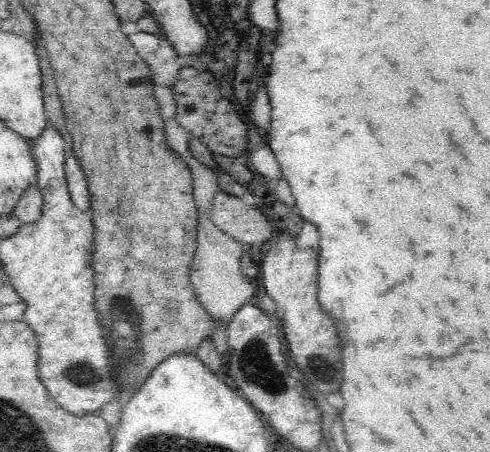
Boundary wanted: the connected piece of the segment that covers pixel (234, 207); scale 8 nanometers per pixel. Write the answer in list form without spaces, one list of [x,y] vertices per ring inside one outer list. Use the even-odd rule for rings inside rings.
[[[217,191],[208,210],[208,217],[217,228],[225,231],[236,241],[244,243],[246,248],[253,244],[261,245],[273,237],[271,224],[265,215],[253,206],[249,199],[235,197],[233,194]]]

